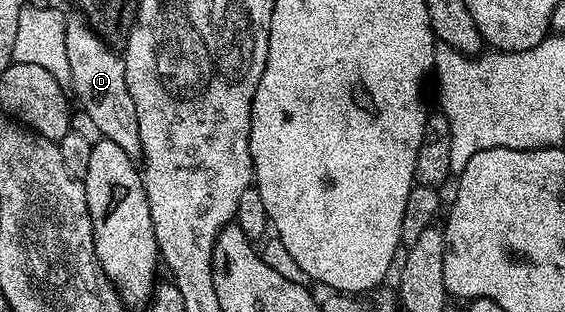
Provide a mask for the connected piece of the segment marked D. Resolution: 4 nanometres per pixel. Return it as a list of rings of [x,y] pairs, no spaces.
[[[70,16],[70,17],[66,18],[66,51],[68,52],[68,64],[70,65],[70,77],[68,79],[68,82],[69,82],[69,85],[70,84],[74,85],[74,94],[75,95],[73,94],[73,97],[76,99],[76,102],[77,102],[76,97],[78,97],[78,102],[80,105],[82,105],[83,112],[86,113],[88,117],[90,117],[91,124],[94,125],[95,128],[99,130],[97,133],[99,135],[101,135],[101,137],[107,138],[108,140],[112,140],[112,144],[120,144],[120,148],[124,148],[124,152],[128,152],[128,156],[130,158],[137,159],[139,157],[139,155],[141,155],[142,145],[140,144],[140,124],[136,120],[136,104],[132,104],[132,92],[128,92],[128,80],[126,79],[126,64],[125,64],[123,55],[121,53],[119,53],[119,51],[117,54],[117,52],[114,51],[113,48],[110,46],[113,46],[113,45],[111,45],[111,43],[109,41],[107,41],[107,39],[103,38],[101,34],[96,33],[94,30],[94,27],[89,25],[85,18],[83,18],[81,16],[75,16],[75,18],[72,18],[72,16]]]

